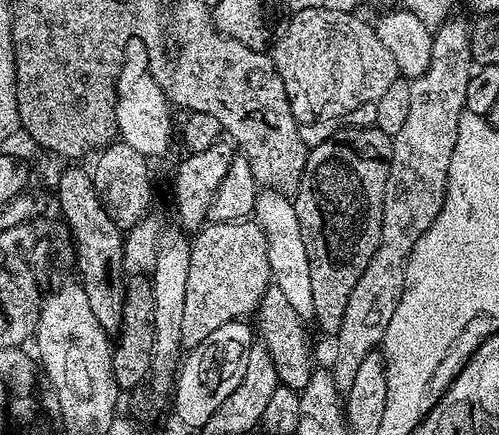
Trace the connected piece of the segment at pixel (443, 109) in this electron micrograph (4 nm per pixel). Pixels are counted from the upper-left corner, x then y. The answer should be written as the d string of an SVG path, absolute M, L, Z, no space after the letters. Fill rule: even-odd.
M449 17L447 22L435 27L430 68L426 68L422 76L411 79L410 113L406 115L402 132L392 138L392 163L384 197L380 243L370 264L366 264L366 272L362 272L362 280L358 280L354 292L350 292L342 328L334 336L336 359L330 363L330 369L334 384L342 392L354 384L362 360L383 343L394 308L398 308L398 300L402 300L410 252L414 244L418 244L418 236L434 224L444 203L450 156L454 156L460 115L465 111L466 84L470 84L474 69L469 23L456 17Z

